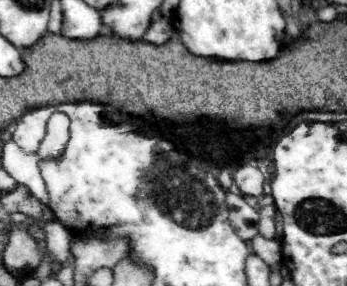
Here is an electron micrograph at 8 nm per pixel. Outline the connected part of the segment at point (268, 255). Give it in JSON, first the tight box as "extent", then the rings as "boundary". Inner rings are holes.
{"extent":[250,235,280,265],"boundary":[[[256,235],[250,243],[252,243],[254,253],[260,253],[260,257],[262,257],[266,263],[274,265],[274,263],[280,259],[280,241],[276,241],[276,239],[266,239],[266,237],[262,237],[262,235]]]}

